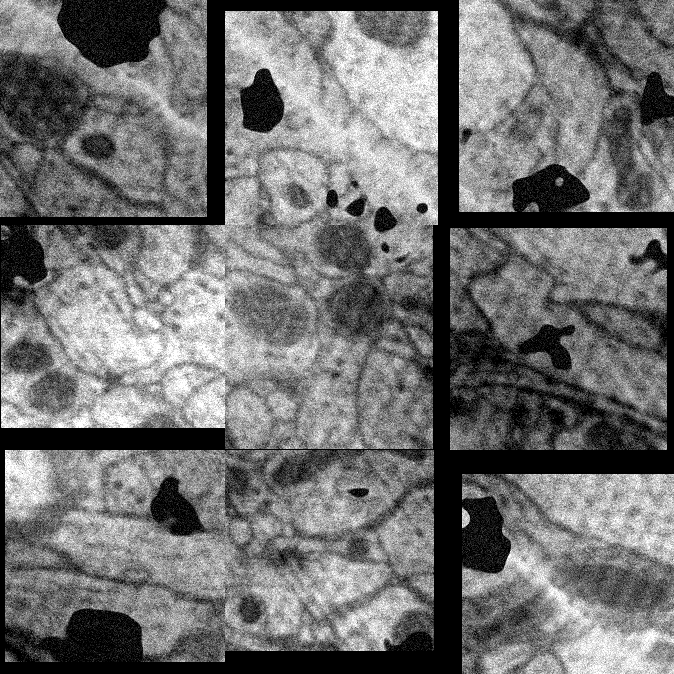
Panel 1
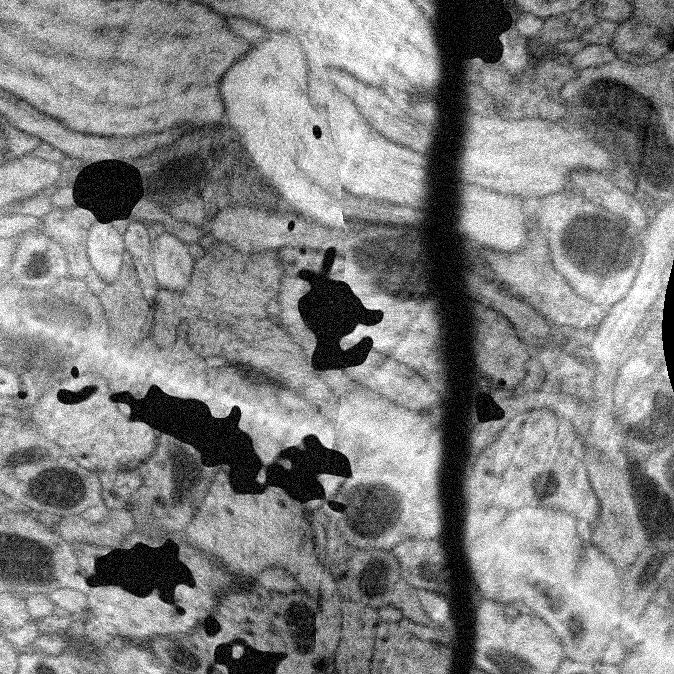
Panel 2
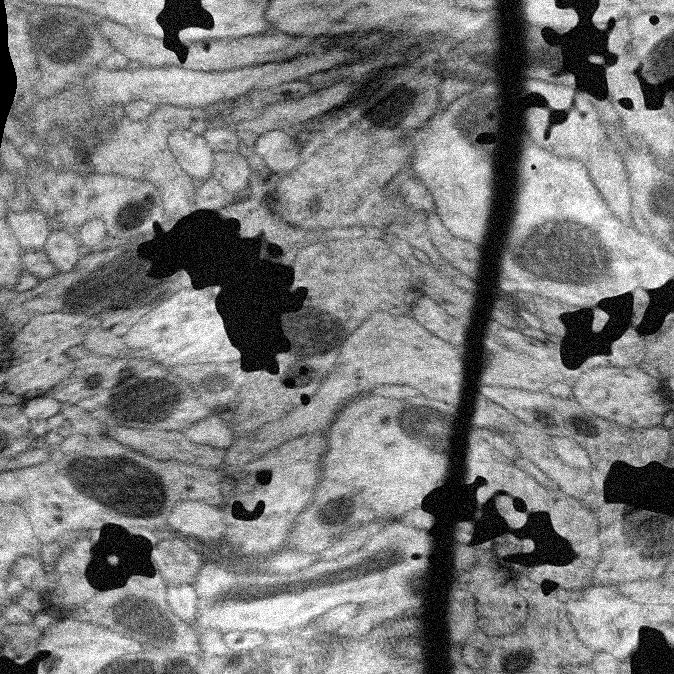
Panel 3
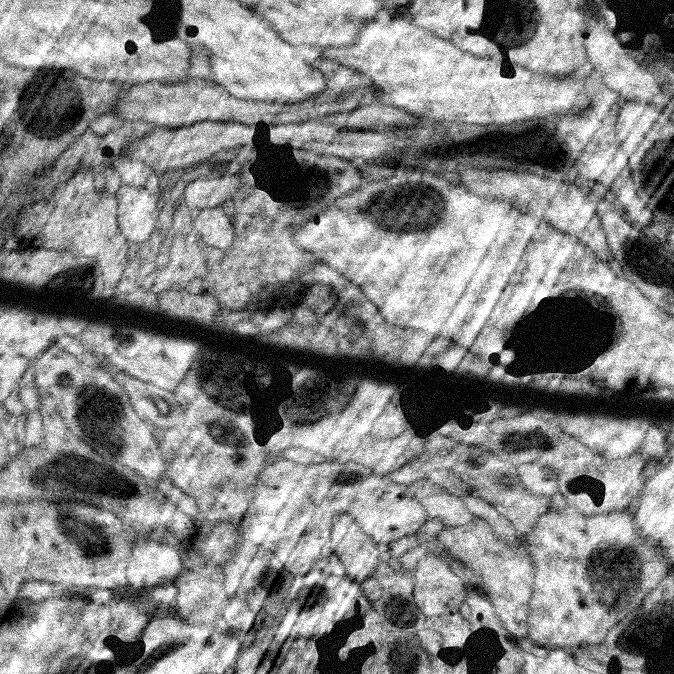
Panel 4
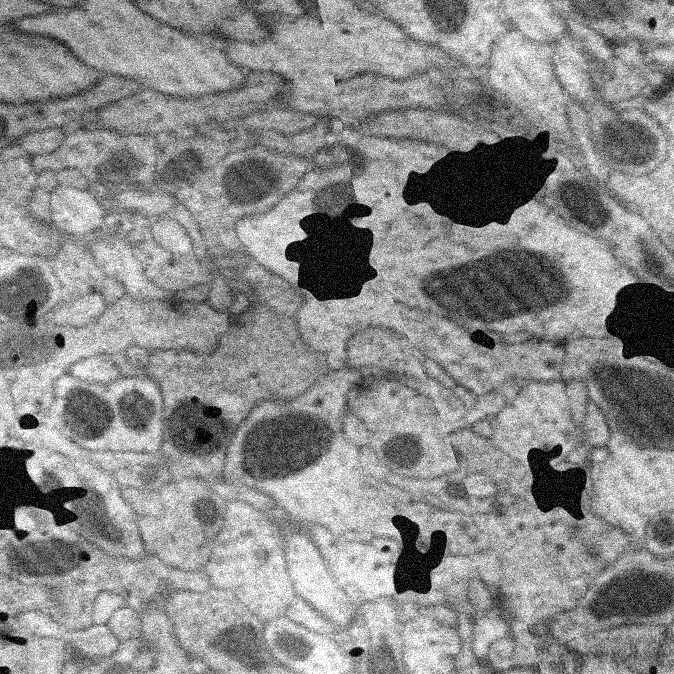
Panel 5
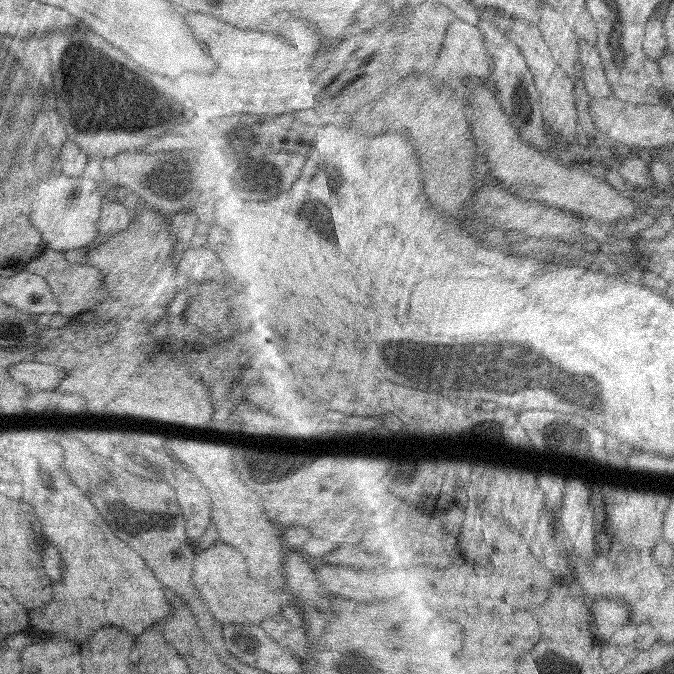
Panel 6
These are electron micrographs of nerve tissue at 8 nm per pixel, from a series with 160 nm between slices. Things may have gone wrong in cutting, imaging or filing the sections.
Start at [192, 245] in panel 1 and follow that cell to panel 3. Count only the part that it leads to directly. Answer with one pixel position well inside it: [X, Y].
[231, 170]

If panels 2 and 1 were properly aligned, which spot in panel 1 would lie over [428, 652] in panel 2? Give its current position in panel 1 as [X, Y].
[420, 380]

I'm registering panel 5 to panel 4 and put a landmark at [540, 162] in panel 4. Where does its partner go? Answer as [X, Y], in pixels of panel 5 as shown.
[484, 127]

